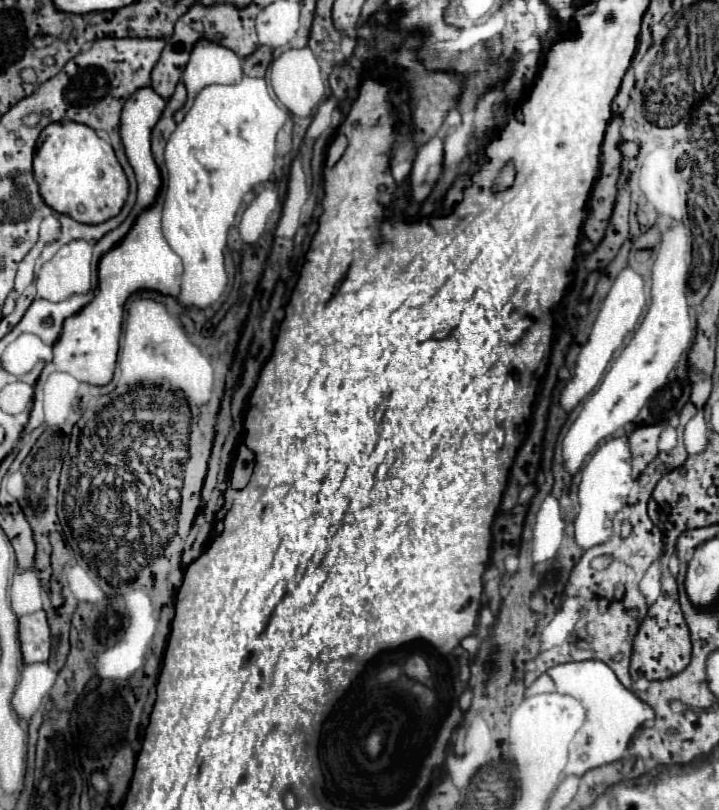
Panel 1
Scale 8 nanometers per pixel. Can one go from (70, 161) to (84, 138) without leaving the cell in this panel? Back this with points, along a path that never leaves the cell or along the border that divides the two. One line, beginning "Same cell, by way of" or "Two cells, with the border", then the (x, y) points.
Same cell, by way of (73, 145)

